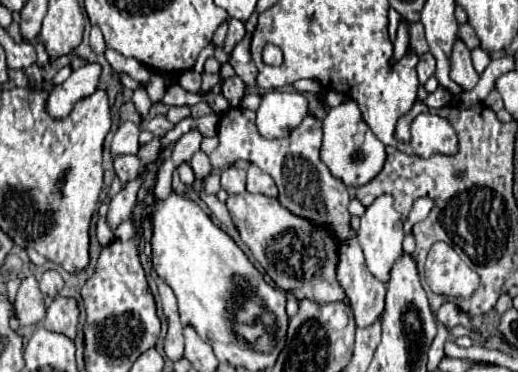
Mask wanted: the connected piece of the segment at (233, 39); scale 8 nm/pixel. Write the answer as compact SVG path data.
M230 19L228 25L230 25L230 29L228 29L228 37L224 41L224 51L230 55L232 47L244 37L246 29L244 29L244 21L240 21L240 19Z

